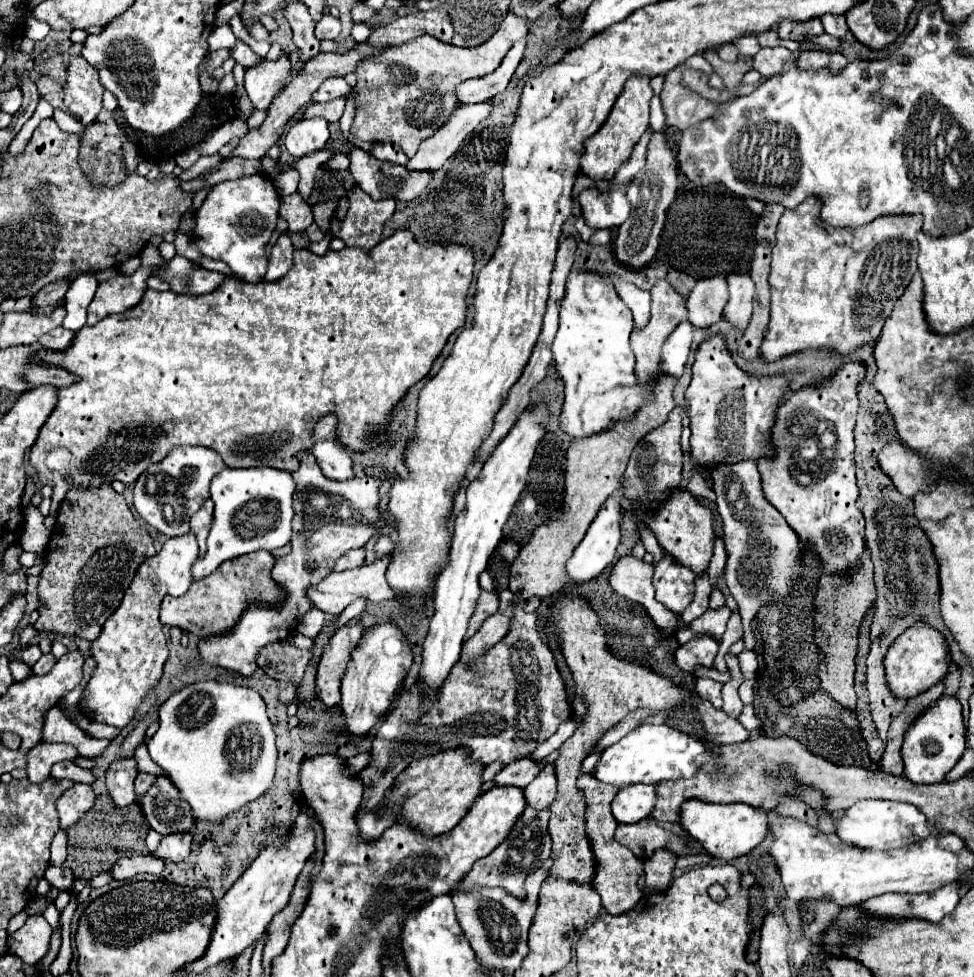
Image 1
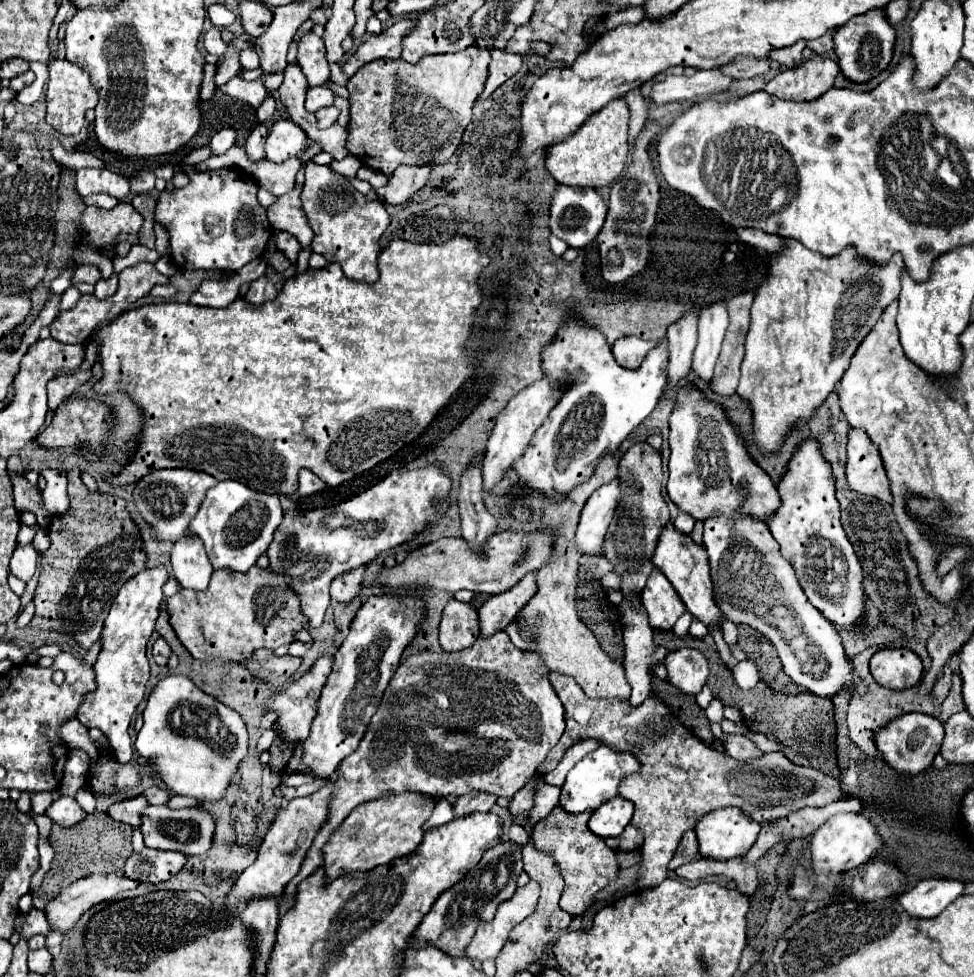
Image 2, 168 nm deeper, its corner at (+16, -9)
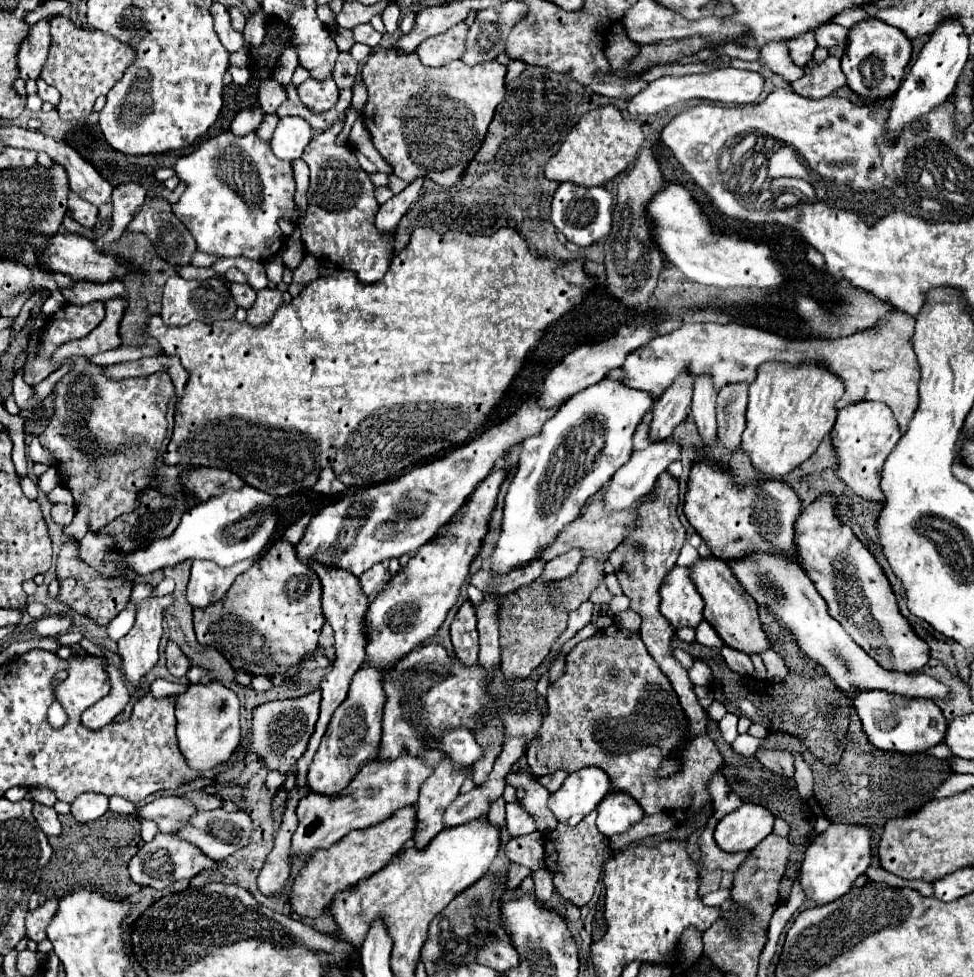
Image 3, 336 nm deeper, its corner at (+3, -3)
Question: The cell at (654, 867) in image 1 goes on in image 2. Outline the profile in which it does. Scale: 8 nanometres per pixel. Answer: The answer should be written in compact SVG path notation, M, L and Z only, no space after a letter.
M550 673L550 683L560 697L564 711L566 711L566 731L562 739L558 741L556 747L550 749L548 757L544 759L544 765L536 769L538 775L550 773L556 769L564 753L574 745L574 741L582 739L596 739L602 745L608 745L610 749L628 749L628 753L636 753L640 757L640 773L632 773L632 777L626 777L620 783L620 797L628 799L634 803L636 811L632 817L632 825L640 831L644 831L644 845L642 845L642 867L638 873L638 887L654 887L660 885L668 877L668 863L674 857L680 839L684 831L694 829L696 823L714 809L720 807L738 807L752 815L754 821L766 823L766 821L776 821L780 817L786 817L788 813L800 809L800 807L824 807L832 801L846 799L846 795L840 791L838 779L824 775L818 769L812 767L800 767L788 761L782 753L766 753L760 759L750 759L750 761L734 761L726 753L714 751L706 747L700 739L696 739L672 713L670 709L656 697L648 695L644 699L644 705L630 705L630 701L604 701L604 699L590 699L582 693L580 685L562 673Z

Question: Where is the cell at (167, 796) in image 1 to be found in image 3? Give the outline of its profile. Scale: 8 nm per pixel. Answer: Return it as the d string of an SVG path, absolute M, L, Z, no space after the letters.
M213 809L213 811L197 811L183 827L179 827L175 831L175 835L183 841L189 841L191 845L199 847L209 859L213 861L221 861L225 857L229 857L231 853L235 853L237 849L245 847L249 835L251 835L251 819L247 813L243 811L235 811L235 813L227 813L223 809Z

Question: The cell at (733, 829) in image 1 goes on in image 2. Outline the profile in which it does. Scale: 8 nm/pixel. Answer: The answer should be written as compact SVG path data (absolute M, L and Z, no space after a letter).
M726 807L708 813L696 825L700 853L710 859L732 859L746 855L756 843L760 823L752 821L748 813Z

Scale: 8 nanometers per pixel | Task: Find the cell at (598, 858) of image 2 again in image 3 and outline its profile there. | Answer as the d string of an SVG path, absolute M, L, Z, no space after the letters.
M597 811L589 813L579 825L573 827L565 823L557 823L557 827L551 833L547 833L543 845L545 849L543 861L553 875L555 889L565 899L573 901L577 907L583 907L593 899L595 885L603 875L603 867L613 855L613 849L609 847L609 839L603 833L599 833L595 819L597 819Z

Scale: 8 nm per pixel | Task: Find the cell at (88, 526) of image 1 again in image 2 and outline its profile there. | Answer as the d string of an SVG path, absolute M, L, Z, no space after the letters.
M72 469L68 473L68 497L70 497L70 511L66 515L56 515L48 529L52 545L42 553L40 559L40 579L34 595L36 615L30 625L66 633L72 639L76 639L84 649L88 649L100 637L102 623L108 615L108 609L118 589L136 573L146 569L146 551L140 529L132 521L124 499L102 491L90 493L88 487L82 483L78 469Z

